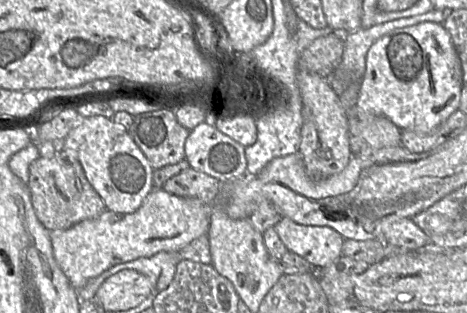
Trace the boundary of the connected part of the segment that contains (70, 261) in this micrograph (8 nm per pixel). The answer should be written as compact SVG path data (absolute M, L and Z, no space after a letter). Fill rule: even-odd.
M154 188L133 213L116 213L106 209L97 218L81 221L68 229L50 231L54 258L71 285L79 290L90 279L114 265L140 257L151 257L161 251L179 252L194 239L207 234L211 213L212 204L204 203L198 198L170 194L163 188Z

